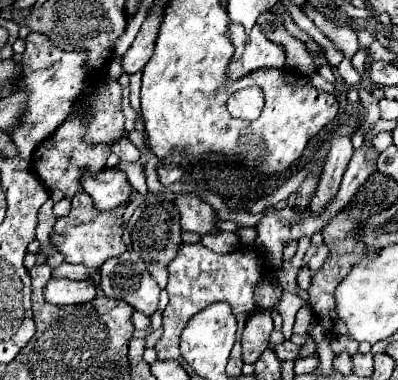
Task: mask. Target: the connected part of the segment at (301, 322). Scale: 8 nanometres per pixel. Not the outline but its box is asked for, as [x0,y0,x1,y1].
[293,307,314,337]

